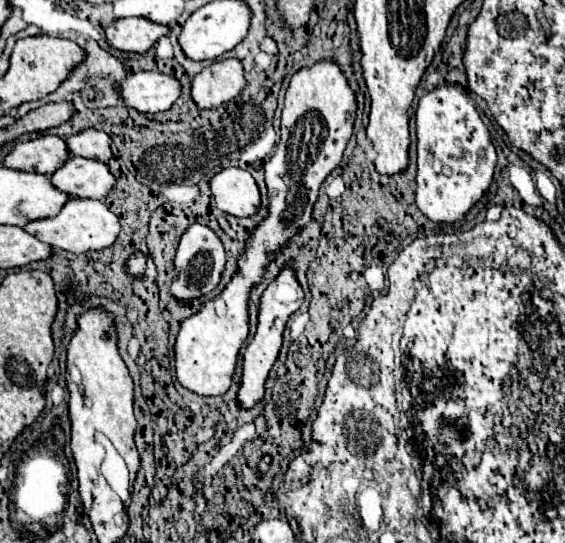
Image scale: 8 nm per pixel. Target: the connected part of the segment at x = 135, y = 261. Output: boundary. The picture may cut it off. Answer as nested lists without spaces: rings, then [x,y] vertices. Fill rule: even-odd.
[[[135,251],[129,255],[129,259],[125,261],[125,271],[133,277],[133,279],[139,279],[139,277],[145,277],[145,271],[147,271],[147,261],[151,259],[149,251]]]

